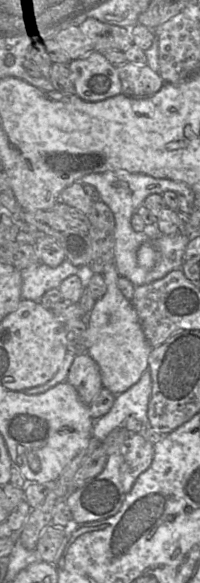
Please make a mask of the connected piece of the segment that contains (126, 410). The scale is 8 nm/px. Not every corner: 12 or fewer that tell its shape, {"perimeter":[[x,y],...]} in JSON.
{"perimeter":[[148,371],[116,395],[110,411],[94,421],[104,441],[127,418],[148,425],[152,381]]}

